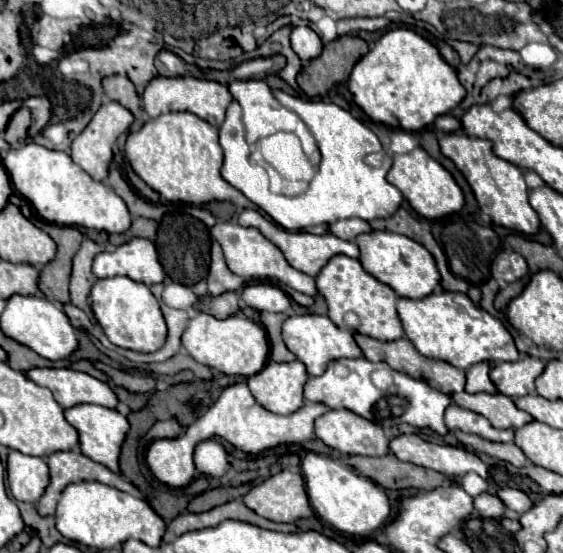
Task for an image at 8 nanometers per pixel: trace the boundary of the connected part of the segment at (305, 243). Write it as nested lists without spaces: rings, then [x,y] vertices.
[[[242,210],[240,216],[238,216],[238,224],[258,228],[272,244],[276,244],[280,248],[280,252],[284,254],[284,258],[288,260],[288,264],[292,268],[296,268],[296,270],[300,270],[300,272],[304,272],[308,276],[316,276],[332,256],[344,254],[344,256],[350,256],[350,258],[358,258],[358,246],[354,242],[340,240],[338,236],[332,236],[332,234],[316,236],[316,234],[310,234],[310,232],[288,232],[288,230],[280,228],[276,222],[264,218],[262,212],[258,212],[258,210]]]

